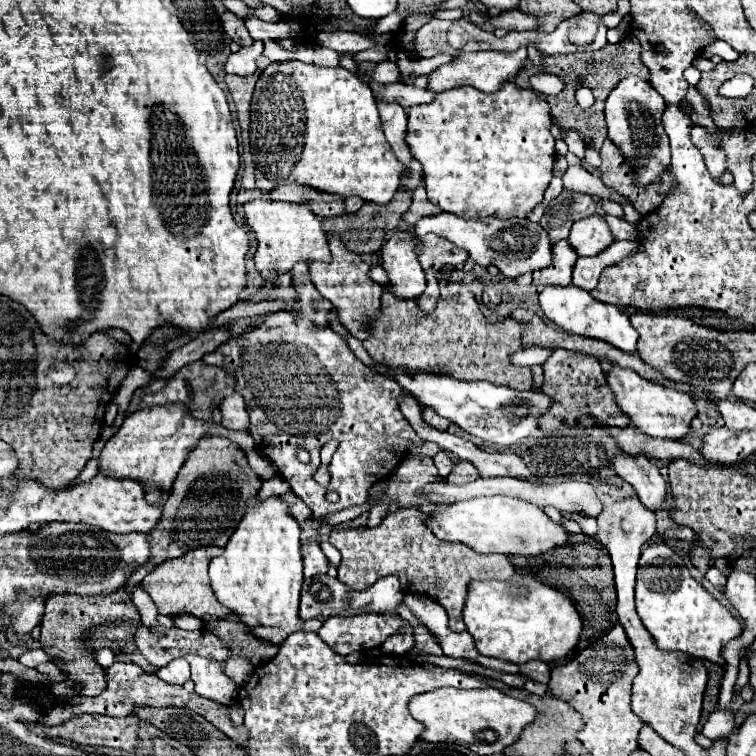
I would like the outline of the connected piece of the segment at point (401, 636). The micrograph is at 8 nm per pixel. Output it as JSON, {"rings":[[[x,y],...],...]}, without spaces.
{"rings":[[[402,620],[402,628],[382,644],[384,654],[404,656],[414,648],[414,630],[408,620]]]}

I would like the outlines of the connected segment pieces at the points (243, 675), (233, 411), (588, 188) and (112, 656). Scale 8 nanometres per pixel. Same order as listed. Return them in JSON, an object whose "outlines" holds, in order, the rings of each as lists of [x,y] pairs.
{"outlines":[[[[230,656],[224,664],[222,664],[222,670],[228,678],[232,678],[238,686],[246,684],[246,680],[250,678],[254,666],[250,660],[246,660],[244,656]]],[[[234,392],[232,396],[226,396],[220,402],[220,414],[222,414],[222,425],[229,430],[248,430],[250,416],[244,404],[244,396]]],[[[580,164],[578,166],[568,166],[568,170],[564,172],[562,180],[564,180],[564,188],[570,188],[574,192],[582,192],[582,194],[592,194],[596,198],[614,200],[618,204],[630,204],[630,200],[626,200],[626,196],[604,188],[604,182],[598,176],[586,172]]],[[[100,648],[100,650],[96,652],[96,662],[98,662],[100,666],[108,668],[110,664],[116,662],[116,652],[114,652],[112,648]]]]}

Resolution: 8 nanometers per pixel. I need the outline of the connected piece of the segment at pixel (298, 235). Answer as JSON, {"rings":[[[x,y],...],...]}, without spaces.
{"rings":[[[250,200],[244,204],[246,212],[246,222],[256,234],[258,248],[254,254],[254,262],[258,272],[266,282],[274,282],[274,272],[288,272],[296,262],[330,262],[330,250],[328,250],[328,240],[326,234],[322,232],[322,220],[306,208],[306,204],[286,204],[286,202],[276,202],[276,200]]]}

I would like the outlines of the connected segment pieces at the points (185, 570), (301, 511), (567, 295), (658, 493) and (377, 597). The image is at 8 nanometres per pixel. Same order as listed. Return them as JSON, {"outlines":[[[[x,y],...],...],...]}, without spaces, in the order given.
{"outlines":[[[[206,546],[206,548],[190,550],[190,552],[186,552],[180,558],[166,560],[158,568],[154,568],[142,580],[142,588],[150,594],[150,598],[154,600],[154,604],[156,604],[156,608],[158,608],[160,614],[166,614],[166,616],[192,614],[192,616],[200,618],[202,622],[224,620],[224,618],[232,616],[232,612],[216,600],[216,596],[214,596],[214,592],[210,588],[210,580],[208,580],[208,562],[216,554],[222,554],[222,552],[222,548]]],[[[288,492],[288,494],[284,494],[282,498],[288,502],[290,512],[292,512],[292,516],[294,516],[298,522],[304,522],[306,518],[312,518],[310,508],[308,508],[302,500],[298,500],[298,496],[294,496],[294,492]]],[[[568,284],[568,288],[544,286],[544,290],[540,292],[540,308],[550,322],[564,328],[566,332],[582,334],[582,336],[590,336],[590,338],[600,338],[600,340],[606,340],[612,346],[624,350],[624,352],[636,352],[638,332],[630,324],[628,316],[622,314],[616,306],[594,300],[590,292],[576,288],[574,284]]],[[[620,452],[614,458],[614,468],[618,476],[622,476],[638,492],[640,502],[648,510],[668,510],[666,482],[652,460],[646,460],[646,456],[630,456]]],[[[322,574],[322,576],[304,578],[302,598],[300,598],[300,618],[302,620],[308,620],[308,618],[326,620],[330,616],[358,616],[358,614],[368,614],[368,612],[398,614],[402,598],[404,598],[404,592],[400,588],[398,578],[394,576],[386,576],[378,580],[374,586],[370,586],[368,590],[356,592],[356,590],[346,588],[346,584],[342,584],[338,578],[330,578],[328,574]]]]}

